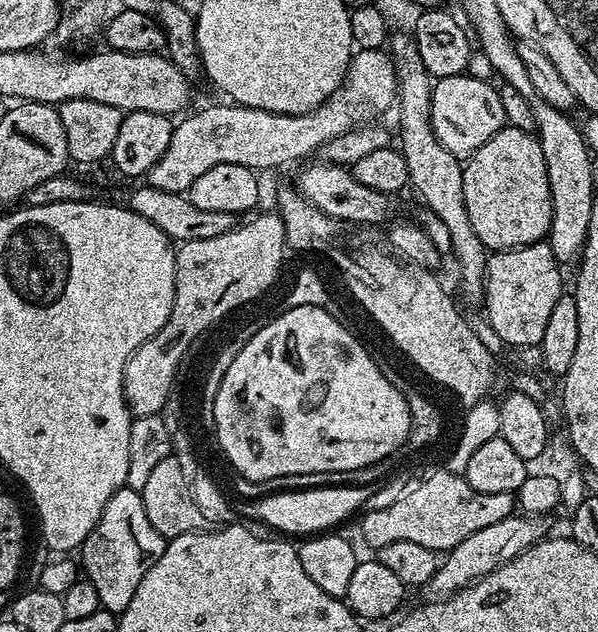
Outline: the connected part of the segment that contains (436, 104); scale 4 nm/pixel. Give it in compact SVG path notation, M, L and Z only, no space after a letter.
M467 73L442 77L432 84L430 121L434 137L438 137L438 141L442 141L442 145L457 157L467 157L482 149L494 133L506 126L502 100L497 88L492 85L489 80L476 79Z

